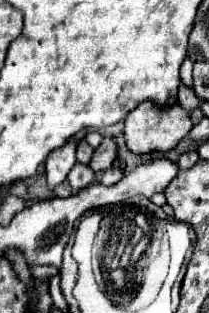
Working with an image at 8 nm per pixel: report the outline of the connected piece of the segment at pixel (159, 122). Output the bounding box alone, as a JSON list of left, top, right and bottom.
[124,102,192,154]

